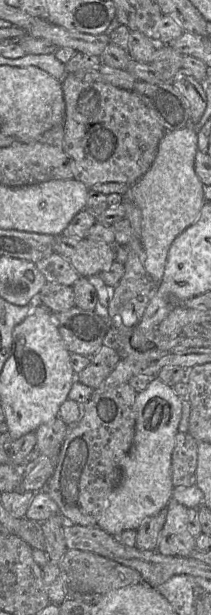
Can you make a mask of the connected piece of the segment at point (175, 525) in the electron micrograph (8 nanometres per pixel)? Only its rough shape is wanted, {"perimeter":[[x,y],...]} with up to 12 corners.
{"perimeter":[[171,498],[156,551],[189,557],[188,508]]}

